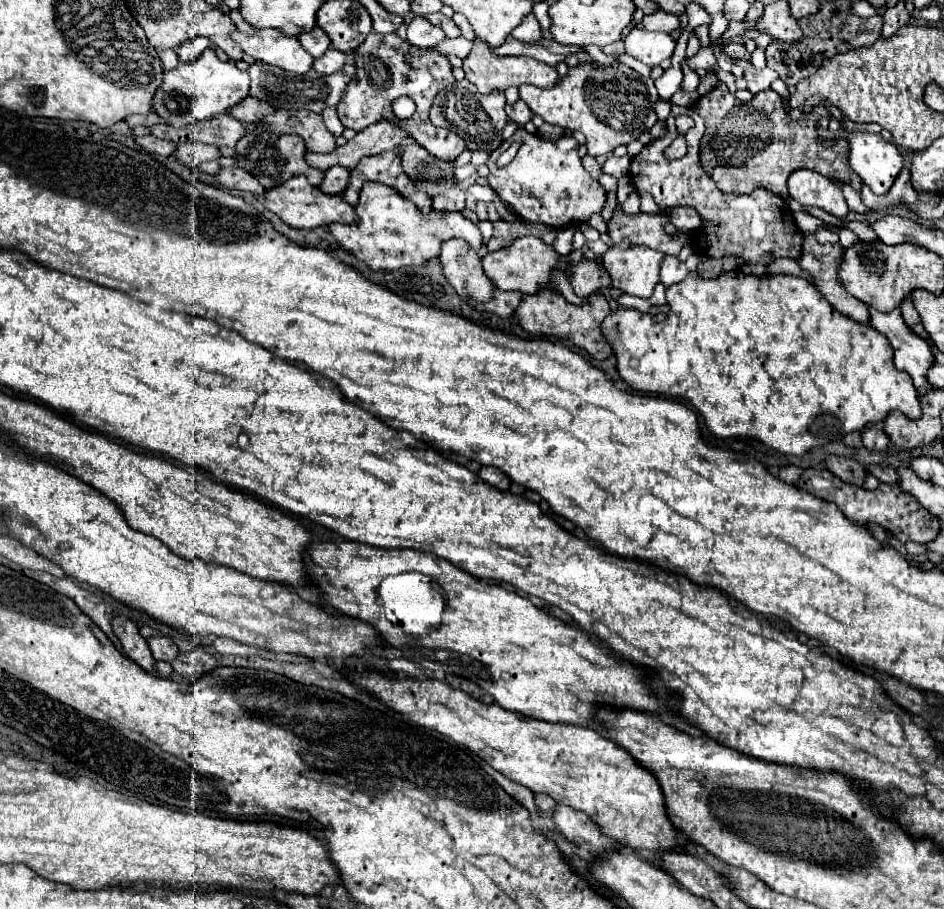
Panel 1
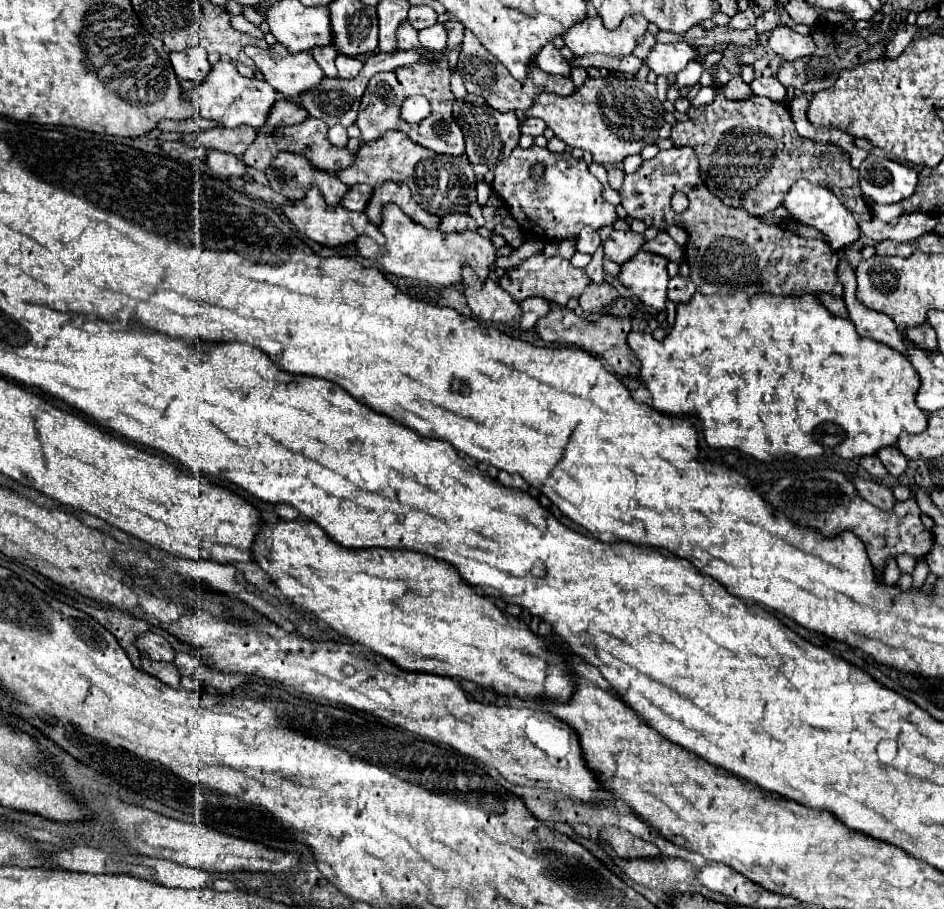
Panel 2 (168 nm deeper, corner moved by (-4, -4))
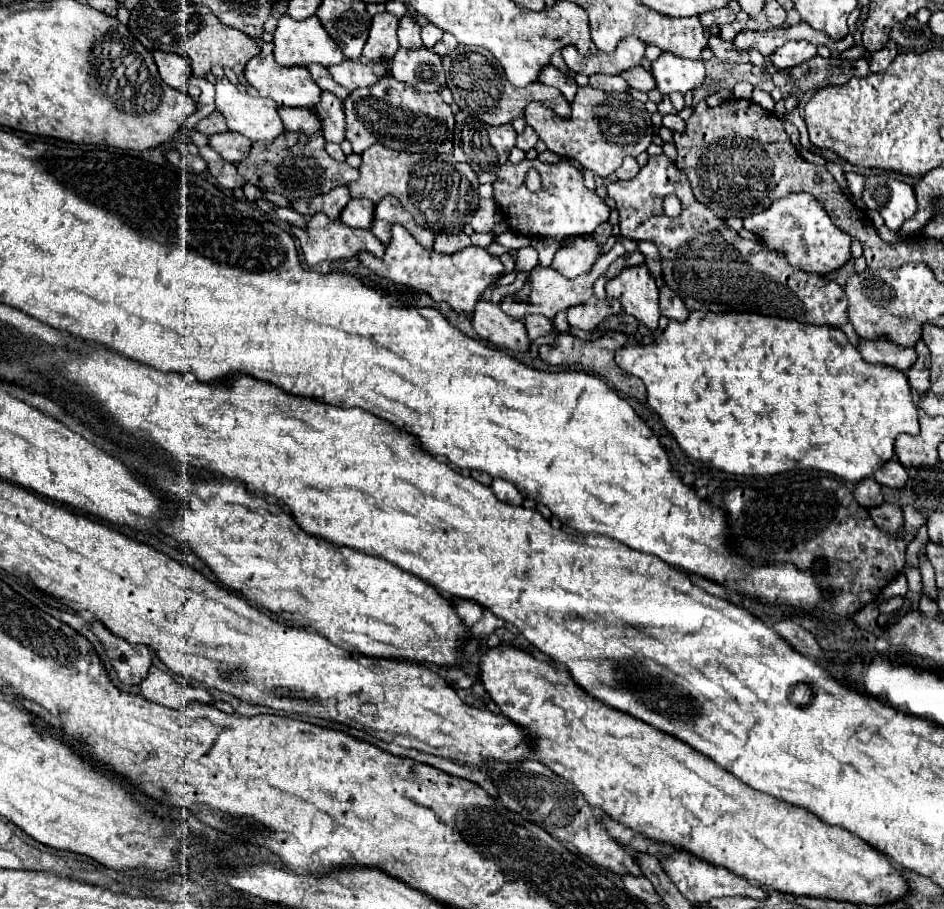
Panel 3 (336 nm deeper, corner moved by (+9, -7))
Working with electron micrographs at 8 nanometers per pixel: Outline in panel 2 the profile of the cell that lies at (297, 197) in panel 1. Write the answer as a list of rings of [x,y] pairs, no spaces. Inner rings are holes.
[[[309,189],[305,199],[295,201],[295,205],[285,205],[281,209],[291,219],[291,223],[297,227],[299,233],[303,233],[305,237],[309,237],[311,241],[315,241],[323,247],[347,245],[347,243],[353,243],[359,235],[367,235],[367,237],[375,239],[377,243],[383,243],[383,233],[379,233],[379,229],[367,219],[365,213],[353,213],[339,205],[335,205],[335,207],[327,205],[323,201],[323,195],[319,193],[319,189]]]

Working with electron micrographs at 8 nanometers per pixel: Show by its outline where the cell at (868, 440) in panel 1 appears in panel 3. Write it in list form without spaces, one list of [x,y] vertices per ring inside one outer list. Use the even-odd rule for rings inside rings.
[[[892,458],[892,460],[884,462],[874,472],[874,478],[876,478],[878,484],[886,484],[886,486],[892,486],[892,488],[900,488],[900,486],[906,484],[908,474],[906,474],[906,468],[896,458]]]

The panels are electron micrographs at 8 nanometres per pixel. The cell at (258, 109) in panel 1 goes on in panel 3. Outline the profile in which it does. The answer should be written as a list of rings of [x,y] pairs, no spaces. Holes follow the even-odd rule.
[[[280,106],[278,114],[286,130],[296,130],[304,134],[318,130],[318,120],[314,120],[314,114],[308,108],[282,108]]]

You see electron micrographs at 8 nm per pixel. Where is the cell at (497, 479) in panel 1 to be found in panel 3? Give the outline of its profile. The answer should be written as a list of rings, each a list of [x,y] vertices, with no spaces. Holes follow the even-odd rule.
[[[494,478],[494,482],[492,482],[492,490],[494,490],[494,494],[496,494],[500,500],[504,500],[506,504],[520,506],[522,500],[524,500],[524,496],[516,490],[516,486],[514,486],[512,482],[502,480],[502,478]]]

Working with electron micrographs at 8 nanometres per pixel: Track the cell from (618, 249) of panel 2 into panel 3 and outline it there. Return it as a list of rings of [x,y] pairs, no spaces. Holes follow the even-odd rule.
[[[578,236],[556,252],[552,268],[566,278],[576,278],[580,274],[590,272],[600,256],[602,246],[592,236]]]

